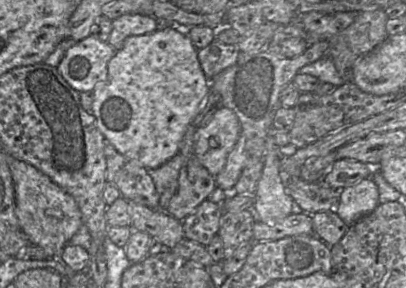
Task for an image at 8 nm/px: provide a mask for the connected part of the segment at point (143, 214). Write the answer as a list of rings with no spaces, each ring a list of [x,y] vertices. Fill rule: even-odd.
[[[129,201],[133,230],[139,230],[157,238],[167,249],[172,249],[185,238],[183,221],[170,215],[165,209],[151,209],[148,206]]]

